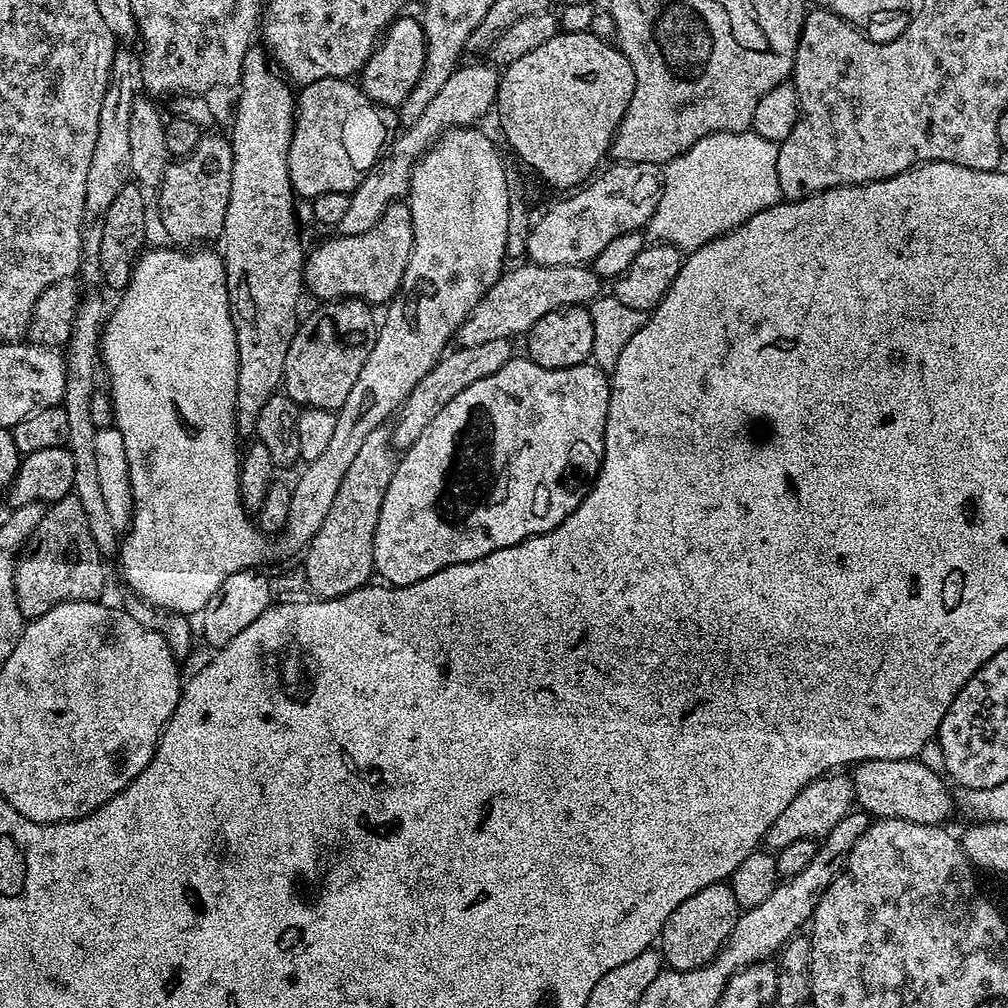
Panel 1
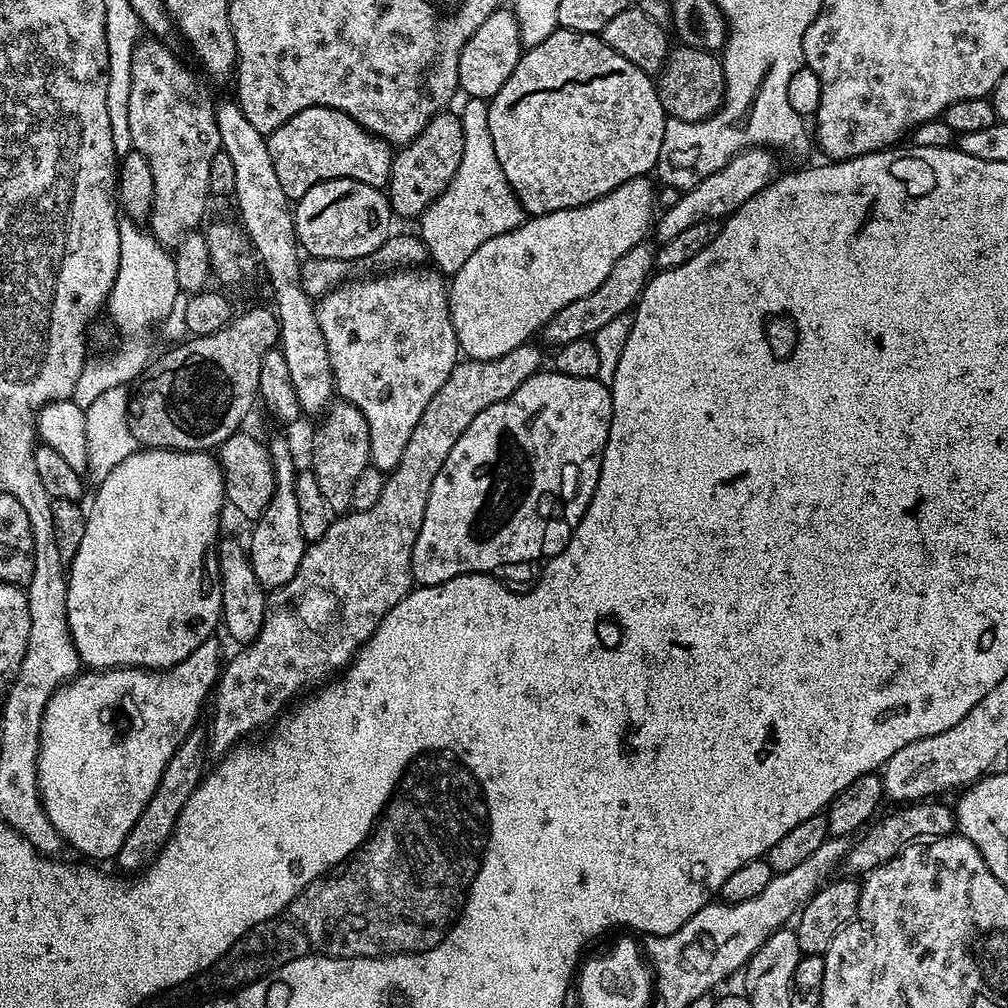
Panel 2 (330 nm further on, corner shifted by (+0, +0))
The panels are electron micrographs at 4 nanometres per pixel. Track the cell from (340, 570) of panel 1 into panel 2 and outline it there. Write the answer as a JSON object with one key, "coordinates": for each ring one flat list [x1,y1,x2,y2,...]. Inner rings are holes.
{"coordinates":[[529,342,518,346,510,350,510,354,502,354,502,358,465,359,457,363,442,390,438,390,438,394,430,398,426,410,422,410,422,418,418,418,418,426,414,426,414,434,410,434,410,442,406,450,402,450,398,466,387,473,378,502,374,502,370,510,352,510,347,514,337,515,329,523,328,529,305,547,298,574,294,574,294,578,290,578,290,582,286,582,281,588,267,593,268,605,265,608,263,605,262,623,255,640,241,647,240,653,229,664,227,661,223,665,210,700,212,729,206,732,206,740,210,748,212,744,216,754,227,752,229,748,251,737,248,735,259,728,267,729,301,693,323,685,329,678,347,668,360,647,372,637,384,615,407,592,412,591,412,551,418,538,418,530,422,530,430,486,434,486,434,478,438,470,442,470,442,462,446,462,450,450,454,450,454,442,466,431,470,422,474,422,474,418,478,418,478,414,482,414,482,410,490,405,510,398,510,394,514,394,514,390,518,390,518,386,522,386,526,378,541,371,540,352,534,345,535,343]]}

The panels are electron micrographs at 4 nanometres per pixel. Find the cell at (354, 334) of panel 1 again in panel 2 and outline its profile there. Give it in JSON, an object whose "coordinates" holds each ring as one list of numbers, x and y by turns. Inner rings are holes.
{"coordinates":[[337,399,328,405,323,413,320,425,316,428,316,437,312,440,311,471,318,478,318,486,322,486,322,494,326,498,329,509,336,514,349,511,352,503,354,482,362,470,370,466,370,438,366,418,353,404,347,400]]}

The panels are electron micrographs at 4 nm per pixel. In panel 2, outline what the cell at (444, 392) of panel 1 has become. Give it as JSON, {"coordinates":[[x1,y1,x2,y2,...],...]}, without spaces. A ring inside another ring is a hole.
{"coordinates":[[641,242,633,246,625,256,618,258,618,262,614,262,614,270,606,274,606,282,602,282,602,286,594,290,594,294,586,294,586,298,577,298,570,302,570,306,562,306,558,314,545,322,542,329,545,342,552,344,551,346,559,346,566,342,595,337,596,332,606,326,606,322,625,315,635,305,653,275,655,263,653,245]]}

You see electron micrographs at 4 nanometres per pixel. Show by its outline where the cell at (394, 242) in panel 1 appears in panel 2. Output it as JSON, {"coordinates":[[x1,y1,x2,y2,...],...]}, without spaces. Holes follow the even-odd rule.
{"coordinates":[[416,266,411,270,389,270,371,278,373,280,356,278,341,284,336,291,319,297,315,309,329,351,335,391,339,399,353,404,366,418,371,467,387,474,398,466,402,450,406,450,410,434,414,434,414,426,418,426,418,418,422,418,422,410,426,410,430,398,442,390,456,369,461,350,448,316,448,284,439,271]]}

